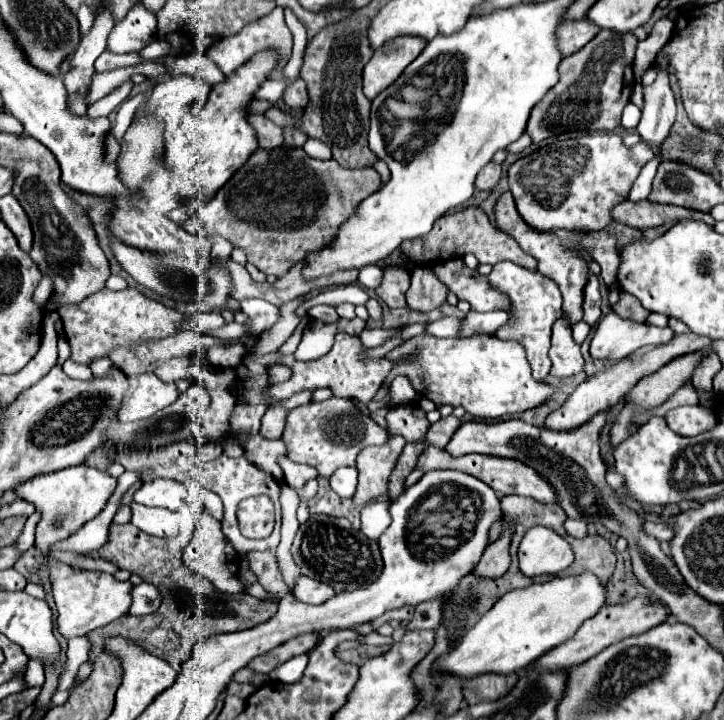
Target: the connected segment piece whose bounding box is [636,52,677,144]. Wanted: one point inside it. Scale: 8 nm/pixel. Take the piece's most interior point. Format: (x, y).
(660, 109)

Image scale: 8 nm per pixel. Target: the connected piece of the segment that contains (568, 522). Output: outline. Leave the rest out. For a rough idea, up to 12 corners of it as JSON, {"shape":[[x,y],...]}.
{"shape":[[572,518],[564,520],[564,528],[574,538],[586,536],[586,524]]}

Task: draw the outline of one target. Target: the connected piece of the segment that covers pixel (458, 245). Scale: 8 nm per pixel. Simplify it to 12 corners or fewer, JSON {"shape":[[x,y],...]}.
{"shape":[[480,206],[434,222],[426,236],[400,244],[434,264],[464,256],[492,266],[510,260],[536,270],[512,236]]}

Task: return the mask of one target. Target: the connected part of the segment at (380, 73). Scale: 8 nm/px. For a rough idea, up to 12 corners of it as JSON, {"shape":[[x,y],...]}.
{"shape":[[418,36],[388,40],[364,66],[364,94],[386,90],[424,46]]}

